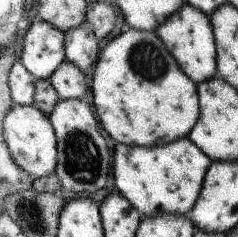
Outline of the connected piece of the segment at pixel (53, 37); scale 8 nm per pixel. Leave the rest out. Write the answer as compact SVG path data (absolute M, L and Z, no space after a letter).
M36 18L25 36L19 61L36 80L42 80L52 77L65 60L65 33Z

